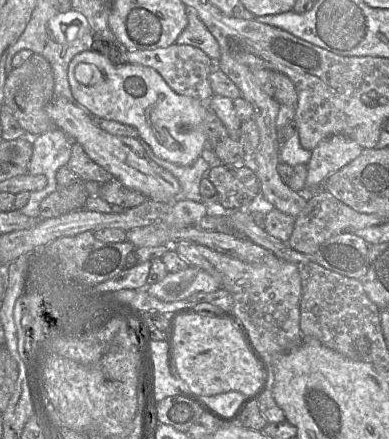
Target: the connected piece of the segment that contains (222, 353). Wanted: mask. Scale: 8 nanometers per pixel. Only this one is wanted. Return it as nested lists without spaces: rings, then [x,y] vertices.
[[[196,313],[184,314],[179,316],[175,321],[175,327],[174,327],[172,358],[174,358],[173,363],[176,371],[176,383],[181,388],[190,392],[198,399],[201,399],[200,396],[213,396],[221,393],[226,393],[229,391],[238,391],[245,396],[244,399],[247,399],[252,397],[258,391],[263,382],[264,374],[259,362],[251,353],[251,351],[248,349],[240,331],[227,318],[219,318],[208,315],[196,314]]]

